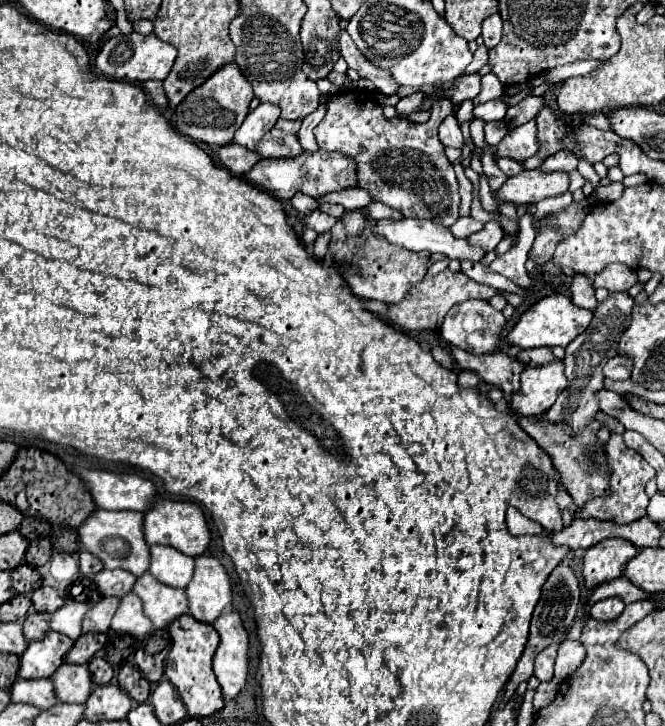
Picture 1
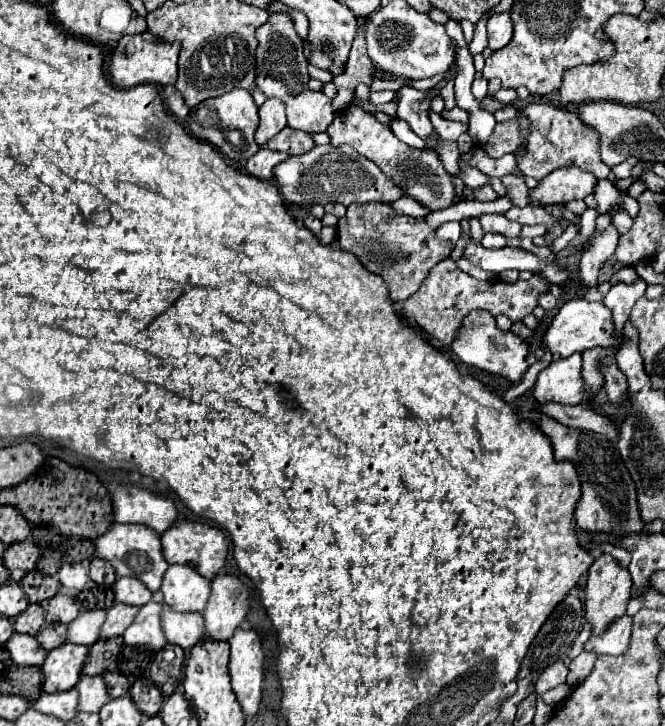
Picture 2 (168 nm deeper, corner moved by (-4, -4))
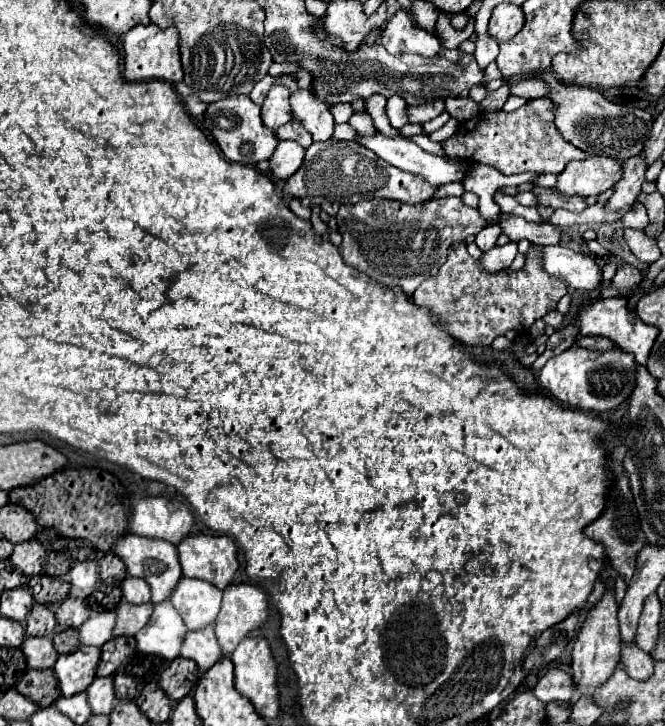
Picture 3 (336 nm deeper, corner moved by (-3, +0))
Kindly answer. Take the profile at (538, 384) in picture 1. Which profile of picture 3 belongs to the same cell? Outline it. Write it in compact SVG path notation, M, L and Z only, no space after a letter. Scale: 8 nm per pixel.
M572 345L564 353L552 357L542 371L538 373L538 381L542 389L554 399L568 403L570 407L578 407L582 411L610 411L624 403L634 387L636 387L636 361L634 355L624 353L620 347L610 351L590 351L578 345Z

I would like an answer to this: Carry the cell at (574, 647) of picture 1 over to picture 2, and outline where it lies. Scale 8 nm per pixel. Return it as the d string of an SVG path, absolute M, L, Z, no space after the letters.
M623 615L623 617L615 619L609 625L609 629L591 637L583 645L583 651L595 653L595 655L619 655L619 653L627 651L629 637L631 637L631 617Z

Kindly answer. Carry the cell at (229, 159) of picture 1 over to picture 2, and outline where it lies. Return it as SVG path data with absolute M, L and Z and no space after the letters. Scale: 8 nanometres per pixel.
M261 147L251 159L247 159L245 163L245 171L257 179L271 179L271 171L279 161L285 161L287 155L285 153L277 153L271 151L267 147Z

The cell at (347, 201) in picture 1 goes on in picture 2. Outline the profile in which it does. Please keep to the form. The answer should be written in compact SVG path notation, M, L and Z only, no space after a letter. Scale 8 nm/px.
M401 197L399 201L393 201L389 203L395 211L403 213L403 215L411 215L411 217L425 217L429 213L429 209L423 209L421 205L417 205L417 201L411 201L409 197Z

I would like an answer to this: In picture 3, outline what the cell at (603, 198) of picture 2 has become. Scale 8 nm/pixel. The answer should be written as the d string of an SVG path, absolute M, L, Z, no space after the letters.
M636 203L634 209L628 211L628 217L624 217L624 225L632 227L632 229L644 229L648 225L648 215L646 215L646 207L642 203Z

